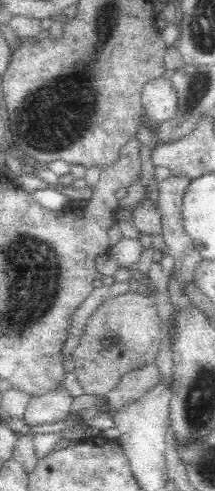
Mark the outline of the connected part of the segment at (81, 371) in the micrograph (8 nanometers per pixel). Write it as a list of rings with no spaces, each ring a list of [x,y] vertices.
[[[128,291],[101,303],[89,317],[81,344],[72,352],[74,371],[84,393],[109,395],[115,391],[129,369],[153,362],[162,342],[160,318],[152,296]]]

